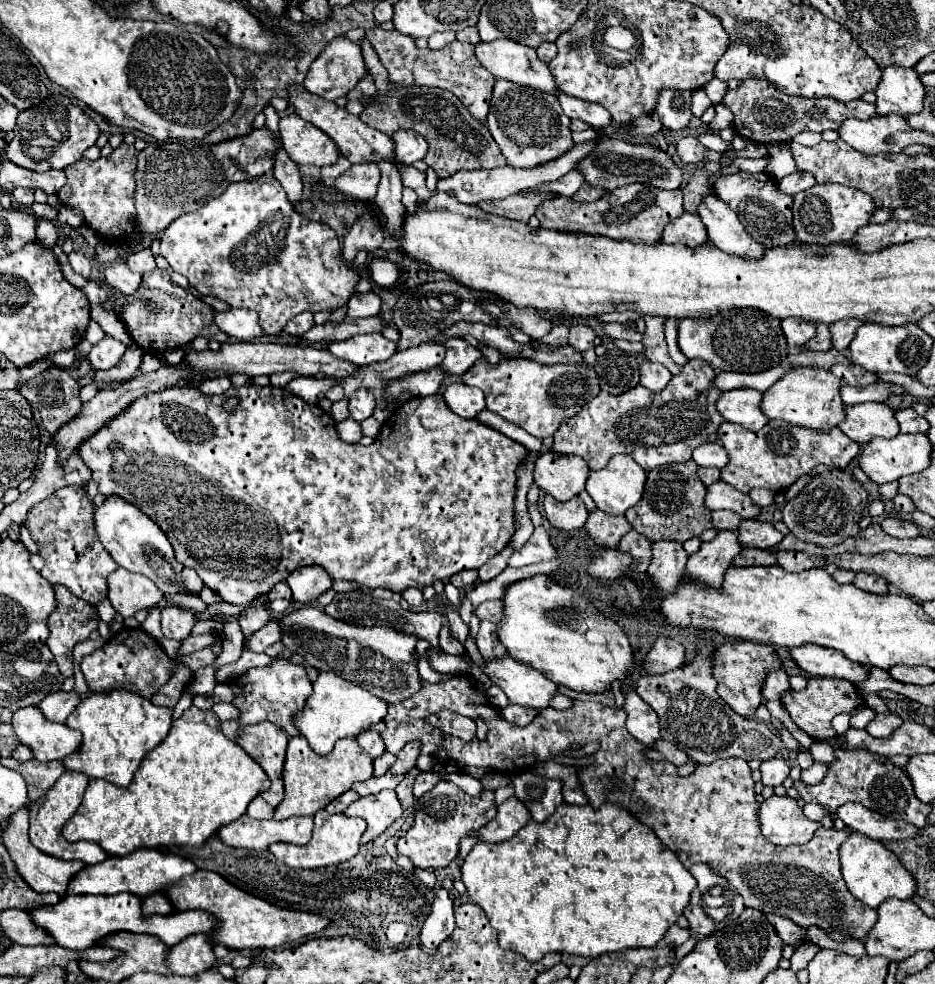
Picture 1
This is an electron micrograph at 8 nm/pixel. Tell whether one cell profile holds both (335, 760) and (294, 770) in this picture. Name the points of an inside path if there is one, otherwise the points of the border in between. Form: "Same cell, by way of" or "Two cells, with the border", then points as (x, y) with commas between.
Same cell, by way of (315, 770)

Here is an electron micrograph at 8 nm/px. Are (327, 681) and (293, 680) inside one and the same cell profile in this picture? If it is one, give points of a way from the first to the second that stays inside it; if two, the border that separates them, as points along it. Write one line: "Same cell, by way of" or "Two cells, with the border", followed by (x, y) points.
Two cells, with the border (299, 735), (295, 725), (292, 725), (292, 717), (305, 707), (305, 702), (313, 691), (312, 684)

